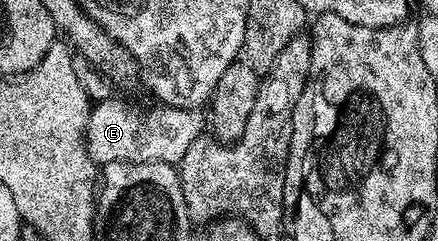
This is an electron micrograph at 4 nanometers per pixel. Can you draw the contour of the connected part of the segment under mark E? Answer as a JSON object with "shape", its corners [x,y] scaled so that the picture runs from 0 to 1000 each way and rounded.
{"shape":[[[231,415],[224,432],[219,419],[203,473],[203,519],[194,527],[194,614],[203,647],[231,689],[253,672],[411,680],[436,589],[461,560],[461,469],[436,448],[356,444],[340,469],[313,469],[272,415]]]}

